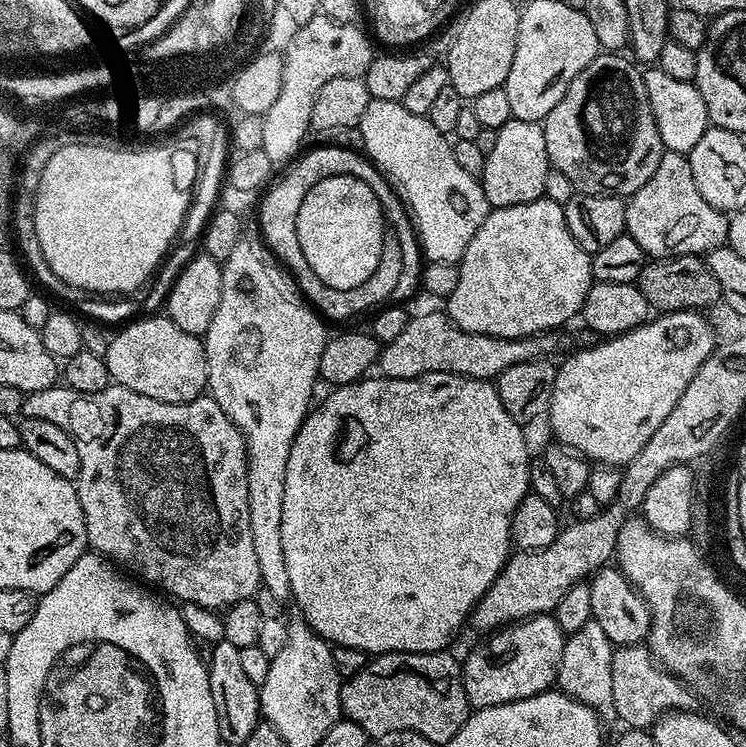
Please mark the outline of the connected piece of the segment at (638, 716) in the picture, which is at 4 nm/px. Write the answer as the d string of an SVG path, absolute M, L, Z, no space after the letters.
M625 644L613 651L610 682L614 686L612 706L615 719L620 719L621 725L630 728L651 729L660 717L687 705L684 703L688 700L689 689L684 681L661 668L647 647L640 644Z

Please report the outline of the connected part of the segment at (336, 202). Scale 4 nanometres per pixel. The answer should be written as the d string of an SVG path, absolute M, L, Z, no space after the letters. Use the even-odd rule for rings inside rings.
M357 176L326 177L302 201L298 211L298 239L313 272L334 290L359 286L374 274L386 239L386 223L379 200Z

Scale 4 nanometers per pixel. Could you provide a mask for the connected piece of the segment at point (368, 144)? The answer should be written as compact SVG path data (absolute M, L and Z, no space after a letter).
M372 99L366 106L363 132L363 151L392 183L407 208L423 259L459 265L470 238L478 234L478 226L482 226L490 211L483 183L458 166L445 133L434 130L428 117L410 114L399 100Z

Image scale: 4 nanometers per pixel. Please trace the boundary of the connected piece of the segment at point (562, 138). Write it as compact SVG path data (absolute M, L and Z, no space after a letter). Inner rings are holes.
M595 56L542 122L548 163L570 178L576 192L606 192L627 198L650 182L658 162L662 162L666 149L654 122L654 110L650 110L643 71L625 56Z

